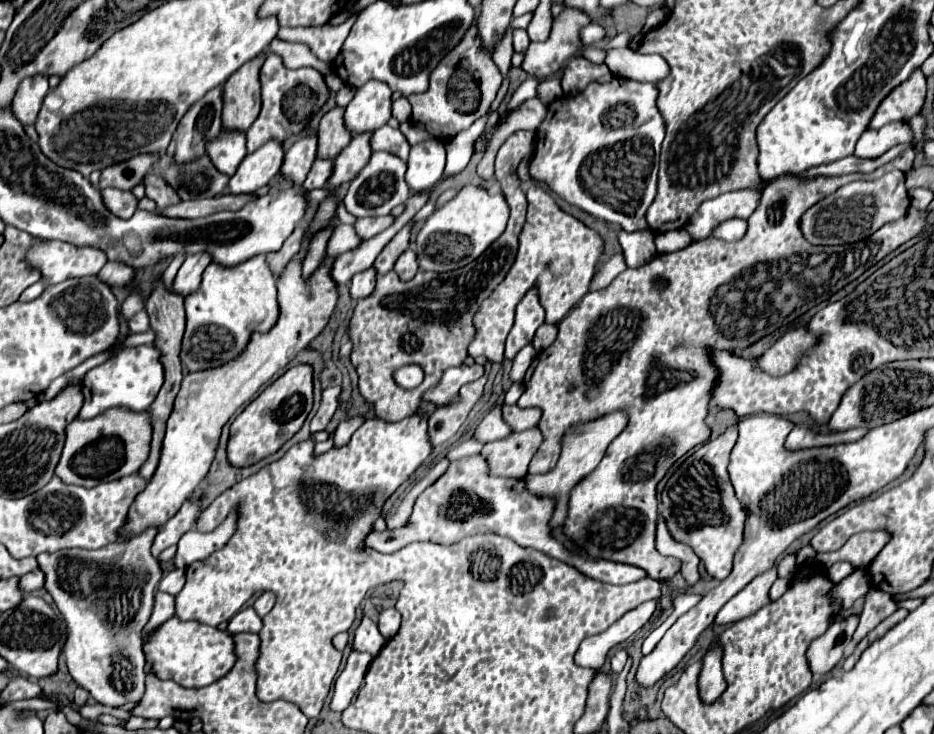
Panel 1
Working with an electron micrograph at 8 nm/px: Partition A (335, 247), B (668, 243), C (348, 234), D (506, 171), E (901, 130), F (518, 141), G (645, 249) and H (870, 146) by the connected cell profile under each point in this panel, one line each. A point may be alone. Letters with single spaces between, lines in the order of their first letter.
A C
B
D F
E H
G

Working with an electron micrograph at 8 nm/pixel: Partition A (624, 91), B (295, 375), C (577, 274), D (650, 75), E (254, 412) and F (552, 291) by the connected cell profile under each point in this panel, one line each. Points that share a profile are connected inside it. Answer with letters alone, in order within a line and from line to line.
A
B E
C F
D

